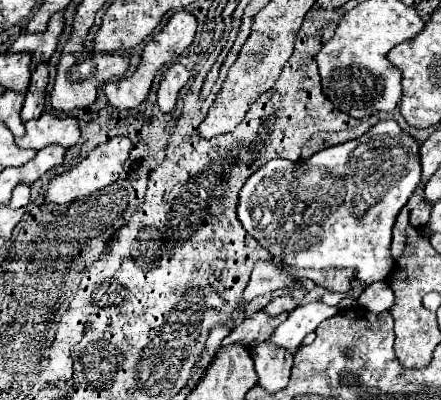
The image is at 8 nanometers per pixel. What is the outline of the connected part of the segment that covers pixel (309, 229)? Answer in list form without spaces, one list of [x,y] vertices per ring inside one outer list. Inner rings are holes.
[[[378,121],[370,131],[366,131],[362,137],[340,143],[336,147],[328,147],[324,151],[314,153],[310,159],[302,159],[302,161],[288,161],[288,159],[272,159],[268,163],[264,163],[262,167],[258,167],[244,183],[244,187],[238,193],[238,205],[236,205],[236,217],[242,223],[242,227],[264,247],[272,253],[274,261],[278,263],[286,263],[286,265],[294,265],[294,267],[308,267],[308,269],[326,269],[326,267],[338,267],[338,269],[356,269],[358,275],[356,279],[370,285],[374,281],[384,281],[390,273],[390,269],[394,269],[394,261],[390,255],[390,241],[392,241],[392,227],[394,221],[400,213],[400,209],[408,203],[410,195],[414,193],[416,185],[420,183],[420,141],[416,141],[410,133],[406,133],[396,121]]]

